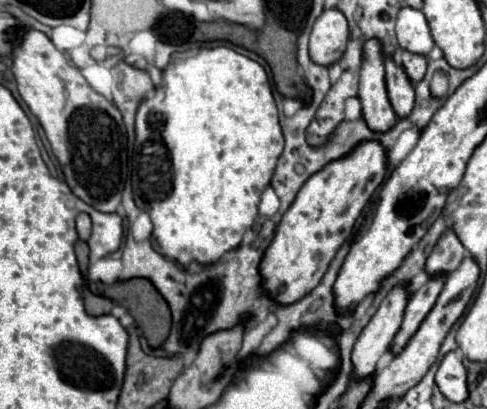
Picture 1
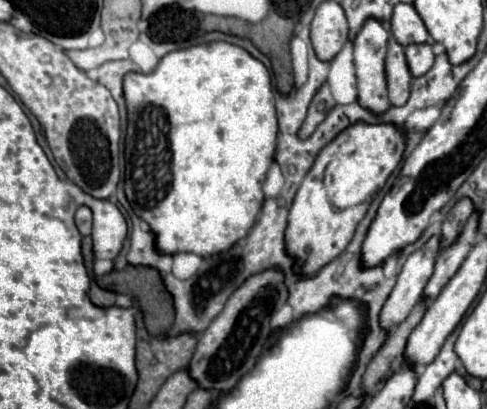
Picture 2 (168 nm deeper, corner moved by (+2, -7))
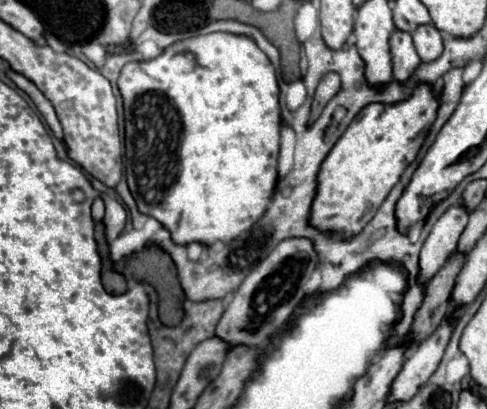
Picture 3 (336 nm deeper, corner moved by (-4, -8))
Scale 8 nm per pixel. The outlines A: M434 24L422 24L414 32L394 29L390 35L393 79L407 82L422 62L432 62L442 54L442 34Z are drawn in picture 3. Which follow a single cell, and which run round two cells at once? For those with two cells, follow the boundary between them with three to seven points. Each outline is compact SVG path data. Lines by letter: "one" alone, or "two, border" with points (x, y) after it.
A: two, border (411, 33), (413, 46), (422, 61)

